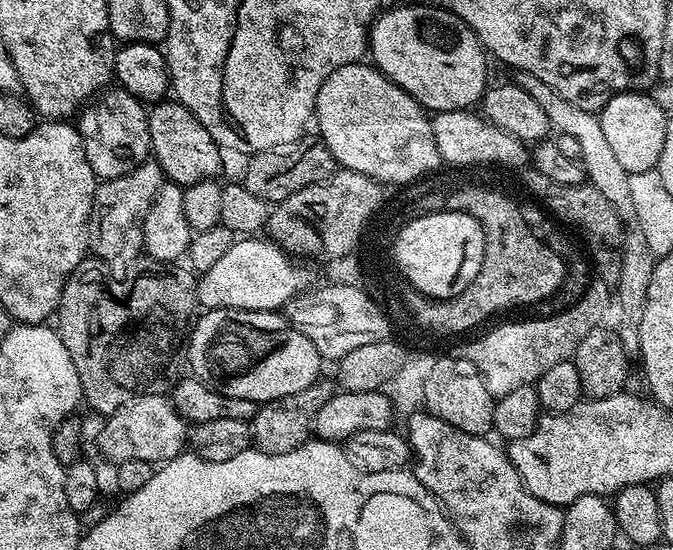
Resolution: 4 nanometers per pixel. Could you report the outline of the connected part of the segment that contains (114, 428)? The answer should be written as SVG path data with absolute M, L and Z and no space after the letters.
M155 392L126 402L104 421L104 429L98 441L99 455L116 464L137 460L157 462L173 460L185 451L190 440L190 424L181 416L167 395Z

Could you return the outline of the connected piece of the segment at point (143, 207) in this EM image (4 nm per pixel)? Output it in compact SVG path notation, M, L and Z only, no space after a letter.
M149 158L122 178L100 180L96 186L94 202L88 219L88 246L91 255L109 272L124 274L136 264L144 252L144 223L154 194L166 182L164 171L155 159Z

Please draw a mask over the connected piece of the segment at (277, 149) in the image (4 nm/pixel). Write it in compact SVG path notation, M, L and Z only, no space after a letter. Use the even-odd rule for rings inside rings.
M305 134L299 140L291 140L282 146L274 146L270 150L251 153L247 157L248 165L244 168L242 183L250 194L262 198L270 206L281 204L290 194L298 194L298 190L306 190L306 186L321 184L332 177L338 165L324 141L315 135Z

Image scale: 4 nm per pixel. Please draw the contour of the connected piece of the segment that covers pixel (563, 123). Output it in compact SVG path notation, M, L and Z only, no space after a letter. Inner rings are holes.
M519 71L515 75L514 82L526 90L534 102L538 103L550 121L551 127L557 133L570 134L577 140L578 147L582 149L579 161L584 166L587 183L602 192L602 197L610 202L610 206L617 211L621 218L631 217L632 203L630 202L630 182L628 181L630 174L626 170L622 170L621 164L618 163L618 157L613 153L612 147L606 139L606 133L602 130L599 115L567 102L556 90L547 86L546 82L542 82L540 78L536 78L529 72Z

